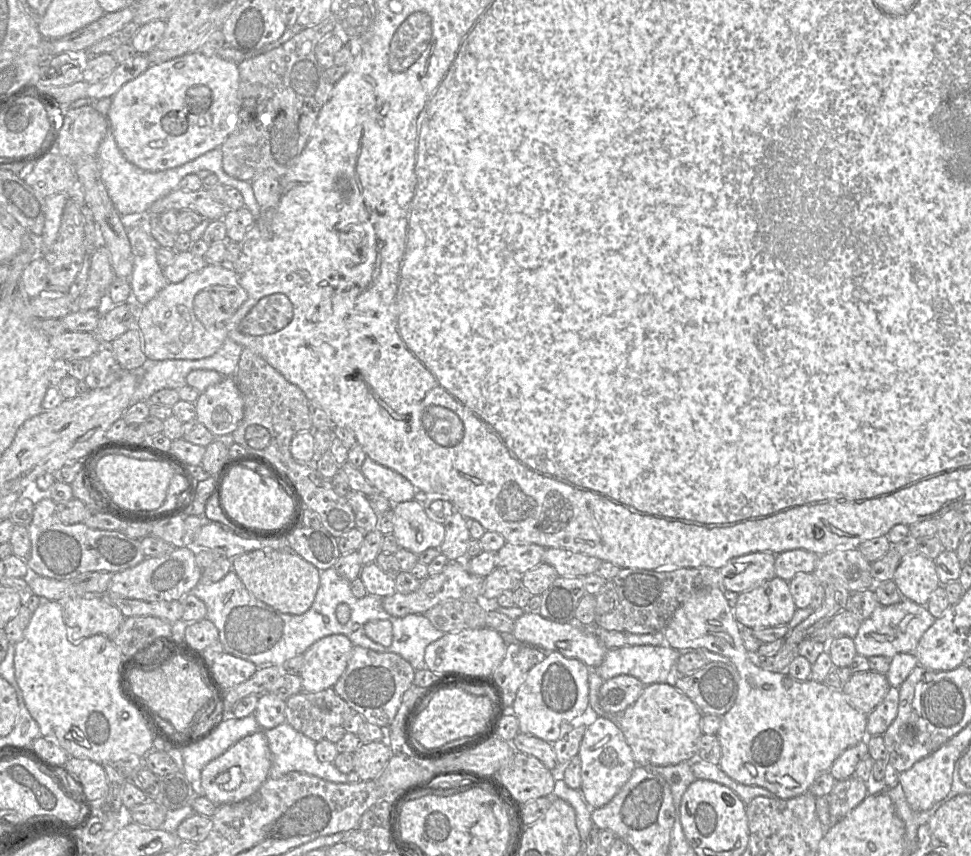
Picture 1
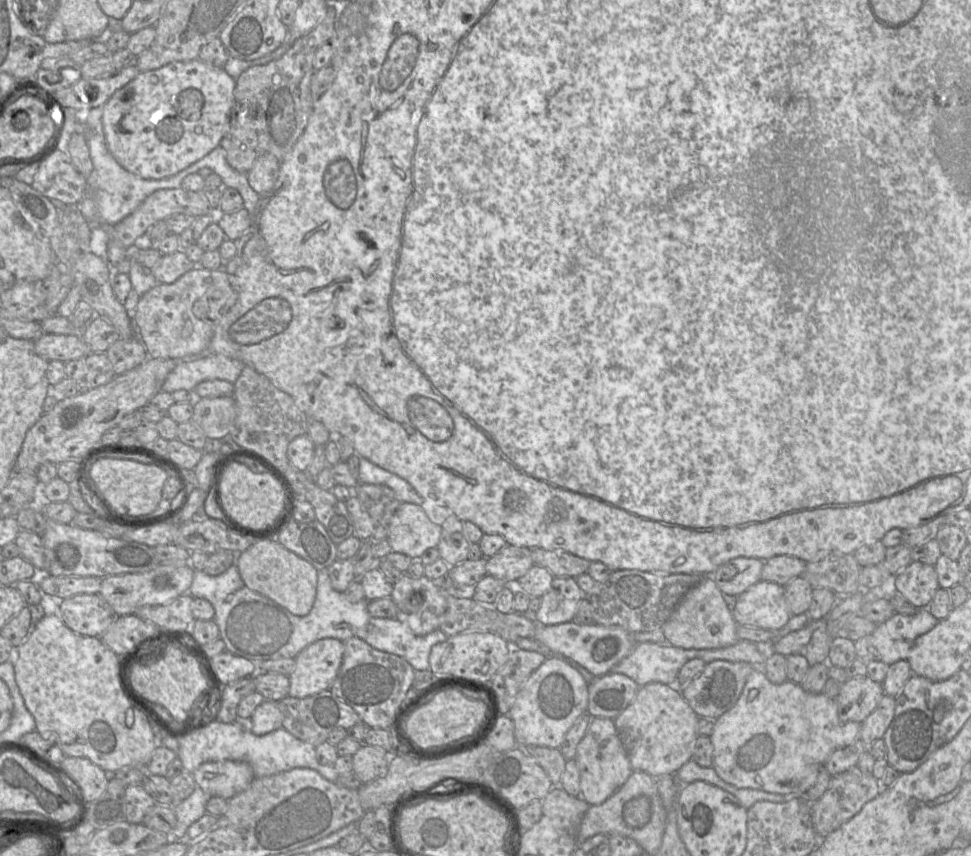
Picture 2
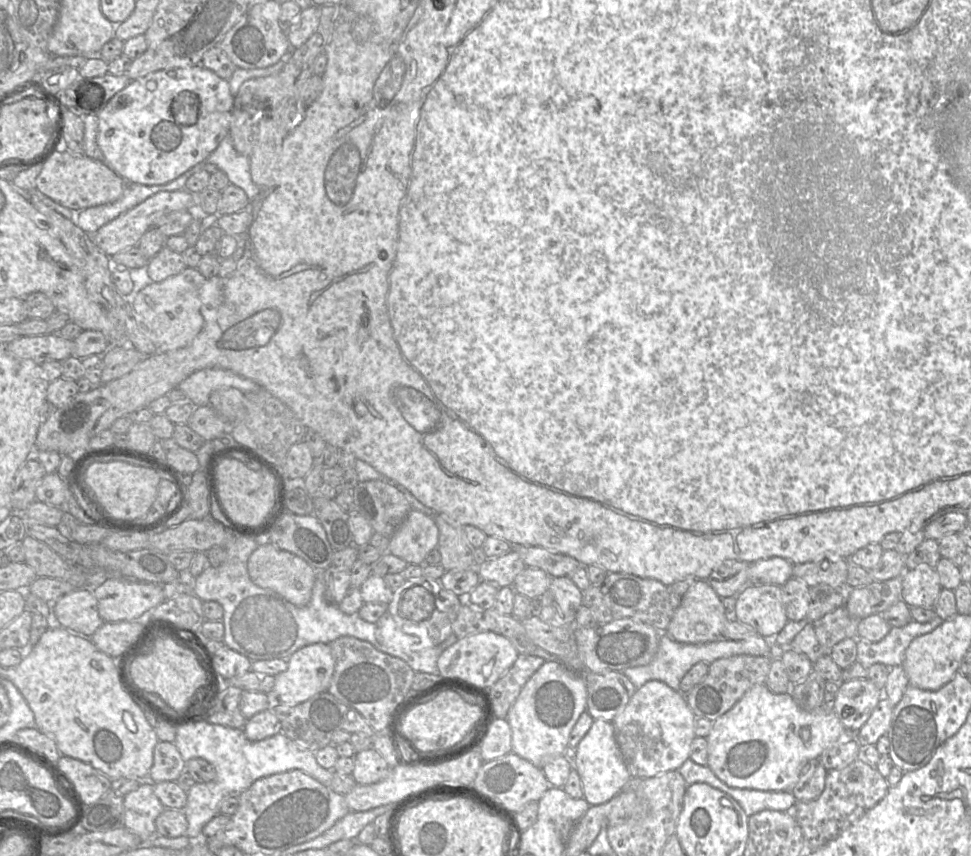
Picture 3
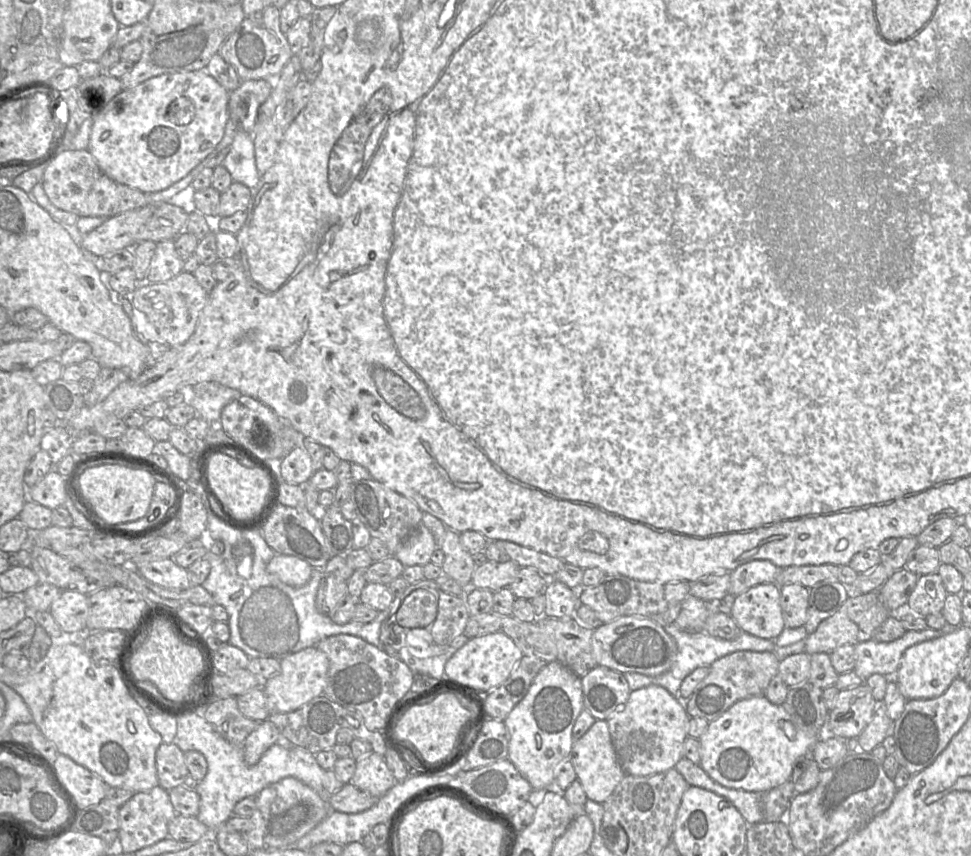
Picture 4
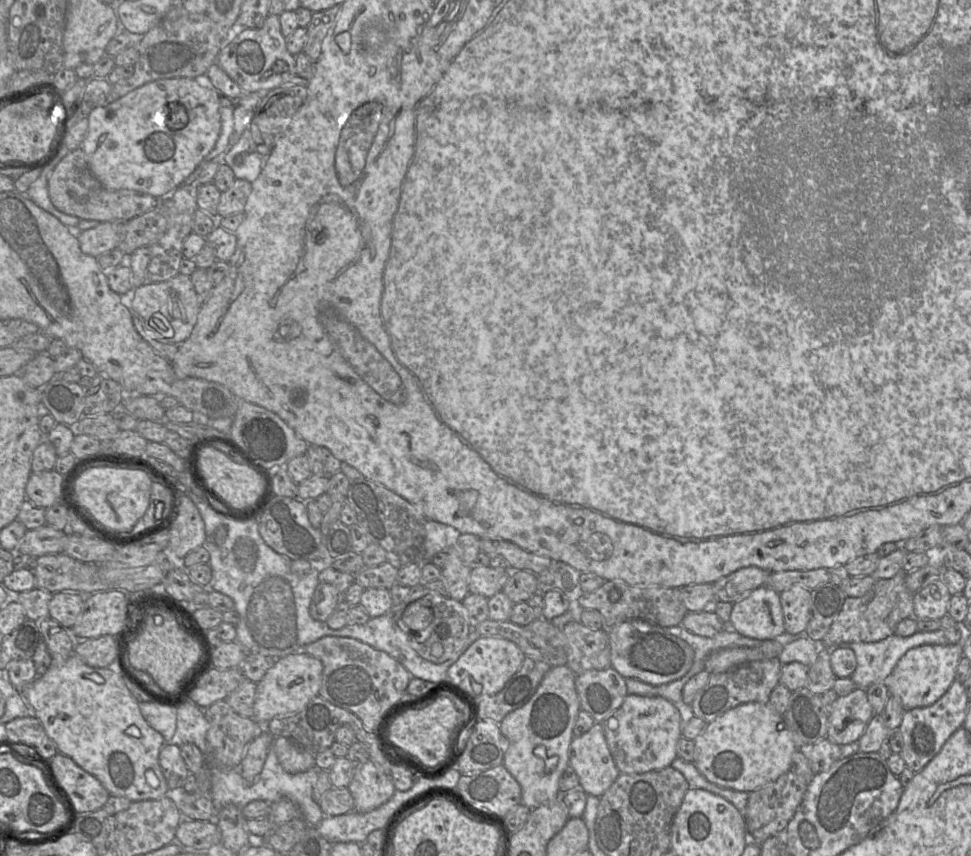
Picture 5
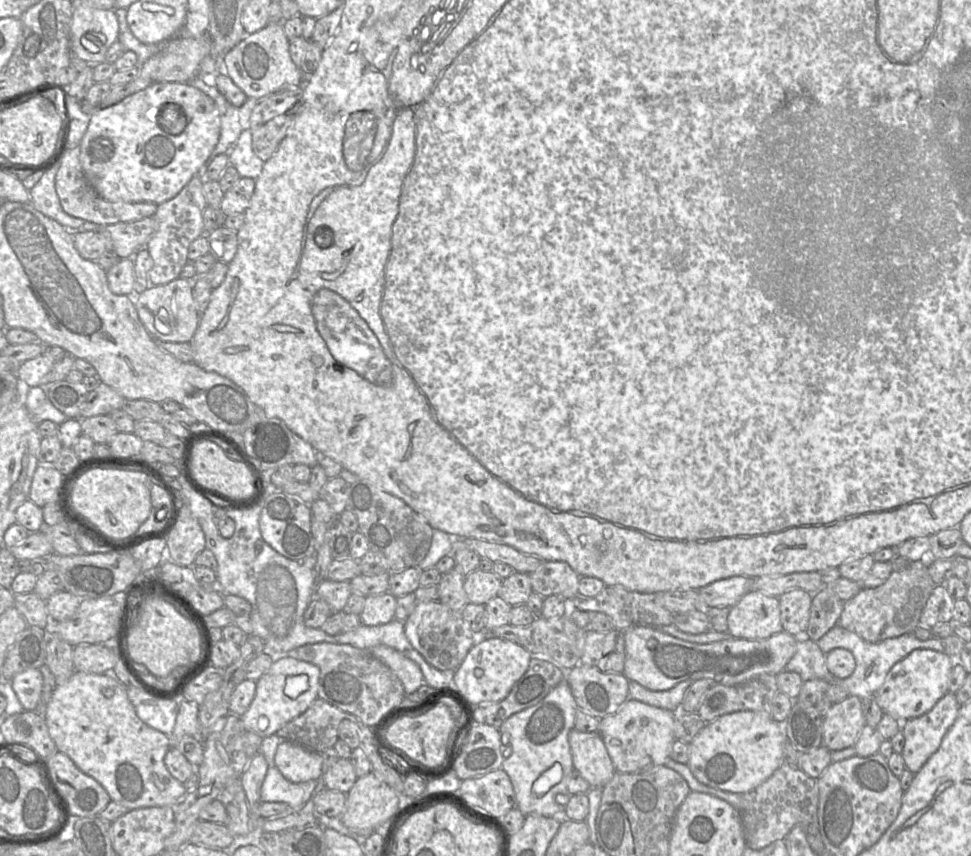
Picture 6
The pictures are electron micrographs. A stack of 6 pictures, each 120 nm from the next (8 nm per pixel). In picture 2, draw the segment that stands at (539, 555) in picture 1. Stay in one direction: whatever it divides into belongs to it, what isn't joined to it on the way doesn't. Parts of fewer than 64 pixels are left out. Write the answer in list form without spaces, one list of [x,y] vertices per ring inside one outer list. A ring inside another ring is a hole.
[[[506,545],[495,555],[487,558],[486,570],[488,575],[501,579],[506,585],[516,585],[517,580],[525,575],[533,565],[534,562],[531,555],[531,549],[527,547]]]

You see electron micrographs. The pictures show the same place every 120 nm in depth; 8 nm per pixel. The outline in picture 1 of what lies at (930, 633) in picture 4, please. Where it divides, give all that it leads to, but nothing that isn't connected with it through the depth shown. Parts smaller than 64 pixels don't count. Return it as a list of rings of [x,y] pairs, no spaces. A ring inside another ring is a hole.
[[[908,599],[883,606],[879,605],[872,615],[863,620],[854,643],[858,654],[867,658],[884,656],[892,659],[899,653],[914,653],[923,634],[932,626],[936,618],[926,606],[918,605]]]

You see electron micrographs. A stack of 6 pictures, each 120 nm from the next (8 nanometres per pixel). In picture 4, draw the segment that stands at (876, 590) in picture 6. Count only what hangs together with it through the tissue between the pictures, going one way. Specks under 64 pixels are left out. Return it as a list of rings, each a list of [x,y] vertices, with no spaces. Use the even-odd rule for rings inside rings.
[[[878,591],[869,593],[851,593],[840,609],[832,616],[823,620],[817,629],[805,639],[805,652],[809,655],[814,653],[831,654],[844,644],[856,645],[871,640],[876,630],[892,613],[881,601]]]

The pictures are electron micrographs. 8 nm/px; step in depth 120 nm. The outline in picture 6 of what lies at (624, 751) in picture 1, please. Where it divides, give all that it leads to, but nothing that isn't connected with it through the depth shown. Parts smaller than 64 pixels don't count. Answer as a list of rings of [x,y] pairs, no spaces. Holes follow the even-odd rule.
[[[572,729],[568,736],[574,770],[589,783],[591,788],[603,788],[615,774],[615,768],[599,732],[580,732]]]

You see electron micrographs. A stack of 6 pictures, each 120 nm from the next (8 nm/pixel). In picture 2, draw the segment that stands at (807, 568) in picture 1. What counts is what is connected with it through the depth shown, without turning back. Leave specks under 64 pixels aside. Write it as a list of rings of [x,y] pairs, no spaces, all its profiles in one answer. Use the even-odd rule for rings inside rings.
[[[777,555],[764,561],[761,579],[785,586],[791,580],[802,576],[807,562],[790,555]]]

